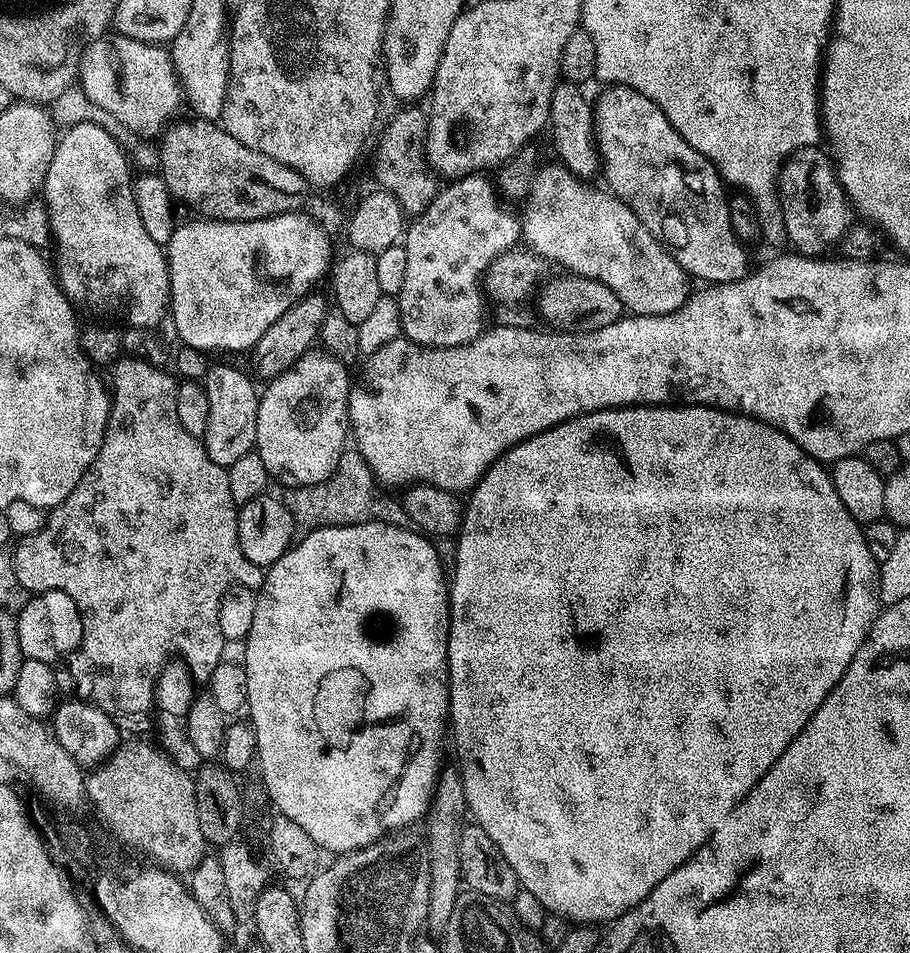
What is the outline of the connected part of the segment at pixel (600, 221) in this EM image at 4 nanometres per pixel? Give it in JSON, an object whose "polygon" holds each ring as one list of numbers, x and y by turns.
{"polygon":[[559,162,545,163,536,173,536,178,529,191,522,215,522,240,531,251,543,256,549,262,560,262,571,275,585,276,610,286,618,294,625,309,634,316,661,316,678,310,688,301,690,289,689,277,678,266,671,251,661,244,642,222,611,192,591,188,591,183,575,176,569,168]]}

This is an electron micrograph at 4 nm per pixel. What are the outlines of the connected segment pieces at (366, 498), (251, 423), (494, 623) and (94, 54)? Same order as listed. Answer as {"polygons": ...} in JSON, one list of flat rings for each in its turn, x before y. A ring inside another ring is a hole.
{"polygons":[[[345,450,340,453,340,461,336,469,317,484,302,484,288,486,282,499,290,510,292,520,304,530,313,528,329,528,343,524,365,524,371,520,384,520,384,500,380,497,378,481,371,472,366,470,366,465,359,452]],[[215,364,204,373,202,381,204,393,210,402,210,414,202,437,204,448,218,466,228,469,242,454,256,447,256,427,258,426,258,406,261,393,256,392,252,380,240,368,232,364]],[[690,404,690,405,687,405,687,406,629,406,629,407,627,407,627,408,603,408,603,410,602,410,602,411,600,411,600,412,585,412,585,413,583,413,583,414,581,414,581,415,579,415,579,416,577,416,577,417,575,417,575,418,573,418,573,419,570,419,570,420,564,420,564,421,562,421,562,422,561,422,561,423,560,423,560,424,555,424,555,426,553,426,553,428,547,428,547,430,546,430,546,431,544,431,544,432,538,432,538,433,536,433,536,434,534,434,534,435,533,435,533,436,529,436,529,437,528,437,528,439,526,439,526,440,523,440,523,441,521,441,521,443,520,443,520,444,515,444,515,445,514,445,514,447,512,447,512,448,509,448,509,449,508,449,508,451,507,451,507,452,505,452,505,453,504,453,504,455,503,455,503,456,501,456,501,457,500,457,500,459,499,459,499,460,496,460,496,461,494,461,494,463,493,463,493,464,491,464,491,466,489,466,489,467,488,467,488,468,487,468,487,469,486,469,486,470,485,470,485,472,484,472,484,474,483,474,483,476,481,476,481,478,480,478,480,480,479,480,479,481,477,481,477,483,476,483,476,484,475,484,475,485,473,485,473,487,472,487,472,488,471,488,471,489,470,489,470,491,469,491,469,492,468,492,468,493,467,493,467,496,466,496,466,499,468,499,468,504,467,504,467,500,466,500,466,507,465,507,465,508,464,508,464,509,463,509,463,512,462,512,462,515,461,515,461,517,460,517,460,531,459,531,459,533,458,533,458,535,457,535,457,536,456,536,456,537,455,537,455,540,454,540,454,543,456,543,456,565,454,565,454,566,453,566,453,568,450,568,450,591,449,591,449,593,448,593,448,715,449,715,449,717,450,717,450,736,451,736,451,739,452,739,452,736,453,736,453,738,454,738,454,739,456,739,456,756,457,756,457,758,458,758,458,759,460,759,460,761,458,761,458,767,459,767,459,769,460,769,460,777,461,777,461,778,462,778,462,786,463,786,463,787,464,787,464,789,465,789,465,790,466,790,466,802,467,802,467,803,468,803,468,816,469,816,469,817,471,817,471,819,472,819,472,820,473,820,473,821,474,821,474,824,475,824,475,825,476,825,476,826,478,826,478,827,481,827,481,828,482,828,482,830,486,830,486,832,487,832,487,833,488,833,488,835,489,835,489,836,490,836,490,839,491,839,491,841,493,841,493,842,494,842,494,844,495,844,495,846,497,846,497,848,498,848,498,850,500,850,500,851,501,851,501,854,502,854,502,856,503,856,503,857,504,857,504,858,506,858,506,862,508,862,508,863,509,863,509,864,510,864,510,869,511,869,511,870,512,870,512,871,513,871,513,872,514,872,514,874,515,874,515,875,516,875,516,876,517,876,517,878,518,878,518,880,519,880,519,887,520,887,520,888,521,888,521,889,523,889,523,891,526,891,526,892,529,892,529,893,530,893,530,894,534,894,534,898,538,898,538,902,542,902,542,906,543,906,543,907,544,907,544,911,545,911,545,913,548,913,548,914,551,914,551,915,553,915,553,916,562,916,562,917,564,917,564,919,565,919,565,920,567,920,567,921,569,921,569,922,575,922,575,923,576,923,576,924,577,924,577,925,580,925,580,926,600,926,600,923,602,923,602,922,603,922,603,920,605,920,605,922,611,922,611,921,613,921,613,920,616,920,616,919,617,919,617,918,619,918,619,917,620,917,620,916,621,916,621,915,622,915,622,914,626,914,626,913,627,913,627,912,628,912,628,911,629,911,629,910,630,910,630,909,631,909,631,908,636,908,636,907,638,907,638,906,639,906,639,905,640,905,640,903,641,903,641,902,642,902,642,901,644,901,644,899,645,899,645,898,646,898,646,897,647,897,647,896,648,896,648,895,649,895,649,894,650,894,650,890,654,890,654,886,658,886,658,882,662,882,662,878,666,878,666,874,674,874,674,870,678,870,678,866,682,866,682,862,686,862,686,861,687,861,687,860,688,860,688,859,689,859,689,858,690,858,690,857,691,857,691,856,692,856,692,855,693,855,693,854,695,854,695,852,696,852,696,851,698,851,698,850,699,850,699,849,700,849,700,848,701,848,701,847,702,847,702,846,703,846,703,844,705,844,705,842,706,842,706,841,707,841,707,840,709,840,709,838,711,838,711,836,712,836,712,835,713,835,713,834,714,834,714,830,718,830,718,826,719,826,719,825,720,825,720,824,721,824,721,822,723,822,723,820,724,820,724,819,726,819,726,818,727,818,727,817,728,817,728,815,729,815,729,814,730,814,730,813,732,813,732,811,733,811,733,810,734,810,734,806,738,806,738,805,739,805,739,804,741,804,741,802,742,802,742,801,743,801,743,800,744,800,744,799,745,799,745,798,746,798,746,794,750,794,750,790,754,790,754,786,755,786,755,785,756,785,756,784,757,784,757,783,758,783,758,782,759,782,759,780,761,780,761,778,763,778,763,776,764,776,764,775,765,775,765,774,766,774,766,770,770,770,770,766,774,766,774,762,778,762,778,758,782,758,782,754,783,754,783,753,784,753,784,751,785,751,785,750,786,750,786,746,790,746,790,742,794,742,794,738,795,738,795,737,796,737,796,736,797,736,797,735,798,735,798,734,799,734,799,733,800,733,800,731,802,731,802,729,803,729,803,728,804,728,804,727,805,727,805,726,806,726,806,722,810,722,810,718,814,718,814,714,815,714,815,713,816,713,816,711,817,711,817,710,818,710,818,706,822,706,822,702,826,702,826,698,827,698,827,697,828,697,828,695,829,695,829,694,831,694,831,692,832,692,832,691,833,691,833,690,834,690,834,686,838,686,838,682,839,682,839,681,840,681,840,679,841,679,841,678,842,678,842,674,846,674,846,666,850,666,850,662,851,662,851,661,852,661,852,659,853,659,853,658,854,658,854,654,858,654,858,650,859,650,859,649,860,649,860,647,861,647,861,646,862,646,862,642,863,642,863,641,864,641,864,640,865,640,865,638,867,638,867,637,868,637,868,632,869,632,869,630,870,630,870,629,871,629,871,628,872,628,872,624,873,624,873,622,875,622,875,621,876,621,876,617,877,617,877,615,878,615,878,613,879,613,879,612,880,612,880,611,881,611,881,608,882,608,882,605,881,605,881,603,880,603,880,598,879,598,879,595,878,595,878,565,877,565,877,563,876,563,876,559,874,559,874,558,873,558,873,556,872,556,872,555,871,555,871,554,870,554,870,550,866,550,866,542,865,542,865,541,864,541,864,529,863,529,863,527,862,527,862,526,861,526,861,524,860,524,860,523,858,523,858,522,857,522,857,520,856,520,856,519,855,519,855,518,854,518,854,517,853,517,853,516,852,516,852,515,851,515,851,514,850,514,850,510,846,510,846,506,842,506,842,498,838,498,838,490,834,490,834,482,833,482,833,481,832,481,832,477,831,477,831,475,830,475,830,472,829,472,829,469,828,469,828,468,827,468,827,467,825,467,825,465,824,465,824,464,823,464,823,463,821,463,821,461,818,461,818,460,815,460,815,459,814,459,814,458,813,458,813,457,812,457,812,456,811,456,811,455,810,455,810,454,806,454,806,450,802,450,802,446,798,446,798,442,794,442,794,438,790,438,790,437,789,437,789,436,788,436,788,435,787,435,787,434,785,434,785,433,784,433,784,432,783,432,783,431,782,431,782,430,781,430,781,429,780,429,780,428,775,428,775,427,774,427,774,425,772,425,772,424,767,424,767,423,766,423,766,421,765,421,765,420,755,420,755,418,754,418,754,417,753,417,753,416,746,416,746,415,743,415,743,414,741,414,741,413,738,413,738,412,726,412,726,411,724,411,724,409,723,409,723,408,709,408,709,407,708,407,708,405,707,405,707,404]],[[105,34,88,45,84,57,80,59,78,83,84,88,87,98,102,106,107,113,114,114,135,136,159,137,173,123,172,115,179,110,180,104,182,108,182,89,180,80,176,77,176,68,172,65,169,49,158,44,147,44,129,36]]]}

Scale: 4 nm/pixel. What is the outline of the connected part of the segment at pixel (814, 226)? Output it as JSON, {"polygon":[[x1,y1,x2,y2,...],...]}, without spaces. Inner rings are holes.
{"polygon":[[820,146,798,149,780,167,778,181,780,209,786,222,788,244,796,247,793,249,799,255,813,258,831,253,828,251,843,241,854,223,854,208,840,185,835,163,829,153,824,153,822,149]]}

